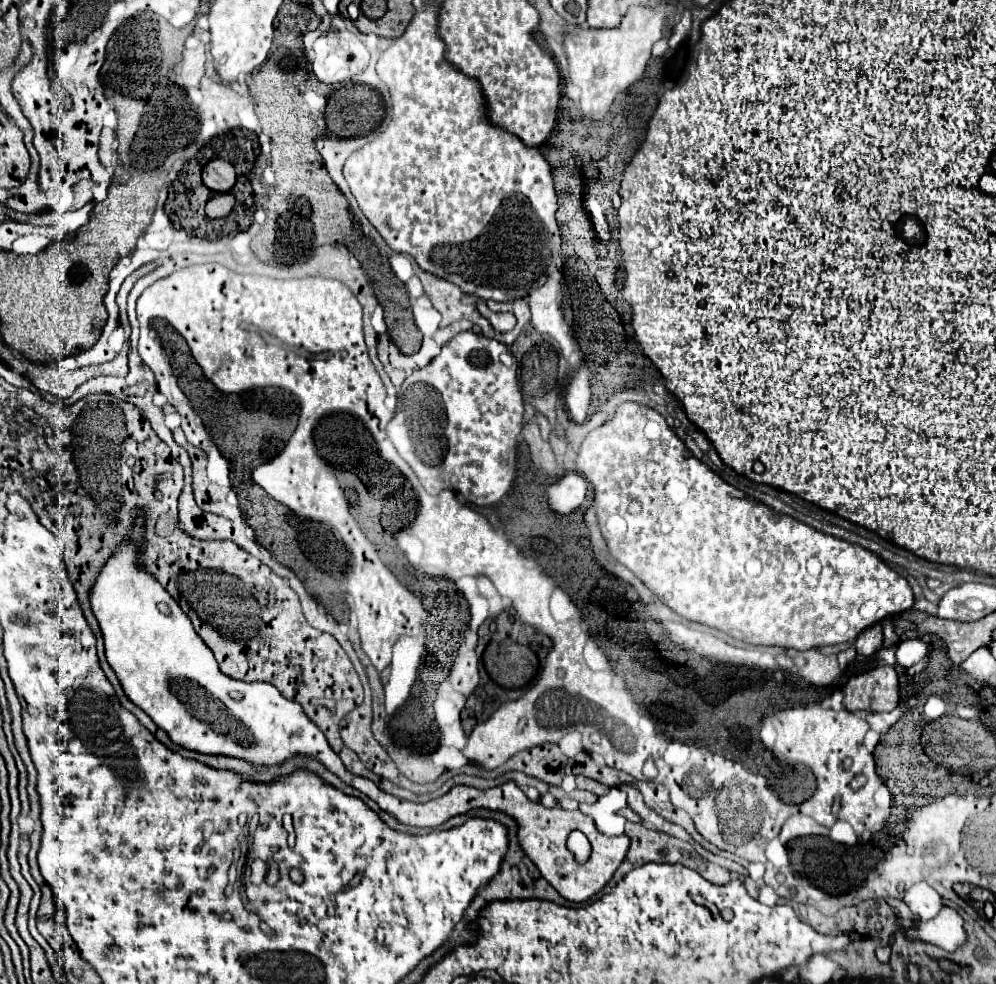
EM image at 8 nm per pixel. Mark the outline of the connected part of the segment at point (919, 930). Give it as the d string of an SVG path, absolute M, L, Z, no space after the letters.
M948 906L940 910L940 914L928 922L916 922L914 928L906 930L906 938L918 938L922 942L936 944L944 950L956 950L966 942L964 920L960 914Z

